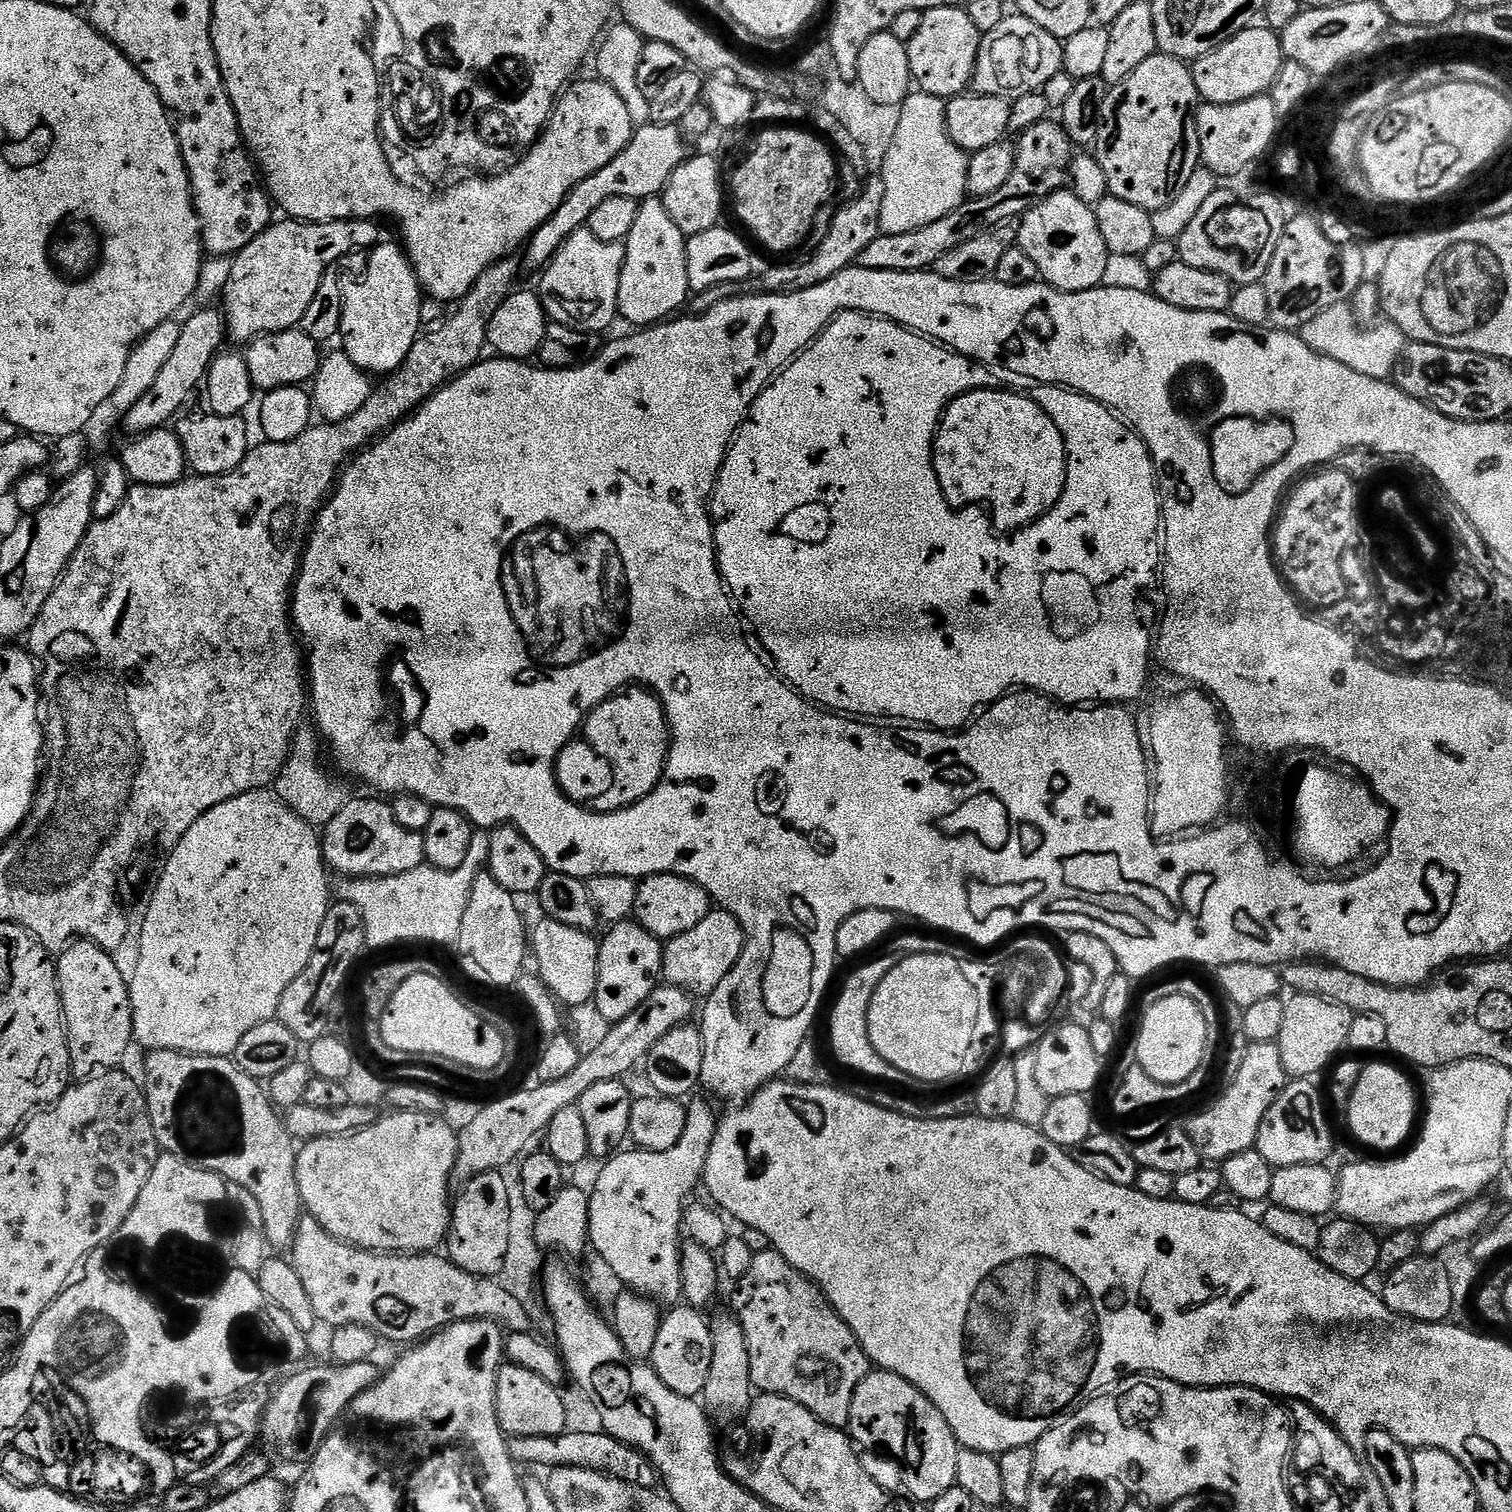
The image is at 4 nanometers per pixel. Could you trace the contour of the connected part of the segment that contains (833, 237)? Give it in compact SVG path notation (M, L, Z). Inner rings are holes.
M869 179L868 189L857 200L852 200L836 216L832 229L824 236L820 249L809 258L805 264L780 264L772 268L764 276L765 293L773 296L789 296L802 290L810 290L838 274L842 270L853 267L859 261L860 255L874 238L881 235L880 215L882 214L882 198L886 194L883 179Z

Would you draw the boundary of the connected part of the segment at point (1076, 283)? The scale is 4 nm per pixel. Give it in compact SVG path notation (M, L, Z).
M1061 190L1047 196L1024 213L1019 226L1018 246L1030 254L1043 283L1059 292L1085 292L1105 283L1110 253L1106 242L1102 242L1098 218L1093 205L1082 202L1072 191Z

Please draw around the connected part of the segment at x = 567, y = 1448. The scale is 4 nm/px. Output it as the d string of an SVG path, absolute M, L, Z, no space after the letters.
M566 1430L557 1436L546 1438L522 1438L521 1436L509 1439L508 1449L517 1465L537 1464L543 1470L553 1468L586 1468L598 1472L611 1474L616 1480L631 1484L635 1488L656 1488L659 1476L656 1468L636 1448L614 1439L602 1430L596 1432L572 1432Z

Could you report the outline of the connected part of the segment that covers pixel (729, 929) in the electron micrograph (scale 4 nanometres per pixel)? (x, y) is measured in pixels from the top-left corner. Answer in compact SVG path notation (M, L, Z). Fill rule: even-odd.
M713 910L706 918L702 918L702 922L698 922L698 926L694 926L694 930L686 930L686 934L678 934L667 941L663 979L671 987L691 992L693 997L706 998L718 990L718 982L722 982L722 978L734 970L743 949L744 931L740 923L729 912Z

